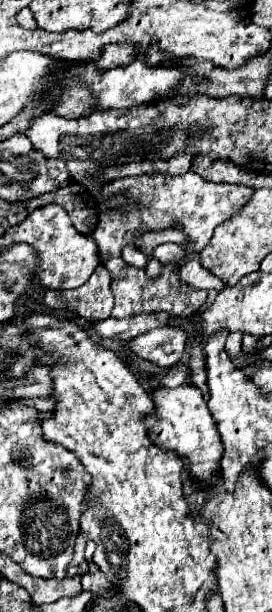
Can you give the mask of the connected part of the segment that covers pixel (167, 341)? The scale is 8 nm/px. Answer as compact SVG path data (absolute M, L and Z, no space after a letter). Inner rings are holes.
M158 327L128 343L130 351L144 361L156 363L164 369L178 363L186 347L186 331L180 327Z

